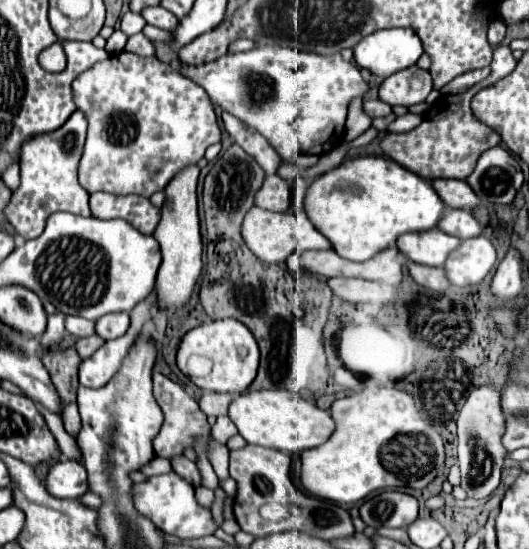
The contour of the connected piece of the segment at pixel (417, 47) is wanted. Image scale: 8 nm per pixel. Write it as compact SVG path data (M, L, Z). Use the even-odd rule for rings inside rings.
M382 29L382 31L376 31L376 33L364 37L354 47L354 61L358 63L358 67L368 69L370 73L374 73L378 77L390 77L396 71L416 65L416 61L420 59L422 53L424 51L422 51L420 37L416 37L416 33L412 29Z

